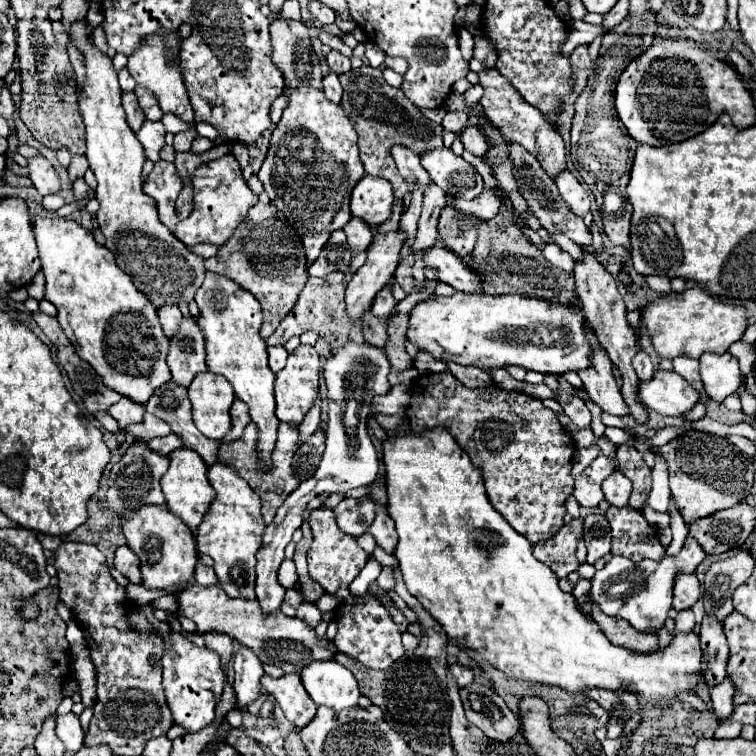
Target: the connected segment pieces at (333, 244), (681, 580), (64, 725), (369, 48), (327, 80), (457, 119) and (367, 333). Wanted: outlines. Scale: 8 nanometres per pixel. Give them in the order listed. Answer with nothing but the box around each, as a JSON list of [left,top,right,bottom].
[[308,230,350,276],[672,574,700,612],[56,712,84,752],[365,41,386,68],[322,72,342,104],[442,112,468,132],[362,312,388,352]]

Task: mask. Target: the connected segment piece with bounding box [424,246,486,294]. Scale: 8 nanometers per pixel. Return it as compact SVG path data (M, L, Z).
M432 246L426 256L426 268L424 274L428 280L440 280L450 284L458 292L466 294L486 294L482 288L482 280L476 272L472 272L456 254L452 254L448 248Z

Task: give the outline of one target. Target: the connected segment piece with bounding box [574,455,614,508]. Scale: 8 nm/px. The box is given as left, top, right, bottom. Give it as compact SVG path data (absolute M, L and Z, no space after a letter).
M604 455L590 463L586 470L576 478L576 484L574 484L574 496L580 502L580 506L594 508L604 500L602 482L613 471L611 461Z

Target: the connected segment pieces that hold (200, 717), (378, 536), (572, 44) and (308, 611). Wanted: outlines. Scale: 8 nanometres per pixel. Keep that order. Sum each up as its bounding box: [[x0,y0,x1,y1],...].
[[162,632,224,734],[368,502,398,554],[562,20,604,54],[296,602,320,628]]

